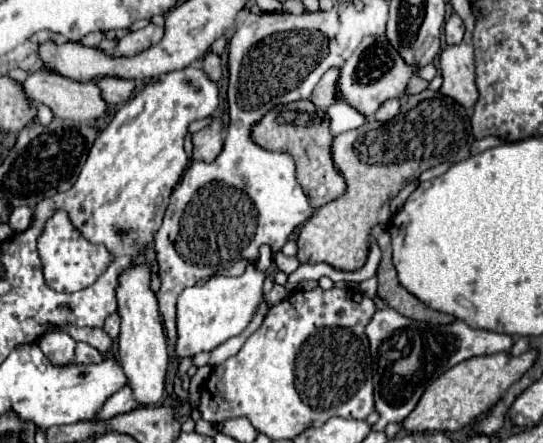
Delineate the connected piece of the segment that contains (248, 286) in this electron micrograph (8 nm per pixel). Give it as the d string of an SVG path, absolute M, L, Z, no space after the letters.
M257 259L251 261L243 275L237 277L211 277L201 285L193 285L179 295L177 301L177 353L179 357L193 357L201 351L213 351L217 345L239 335L255 317L263 301L265 271L255 269Z

